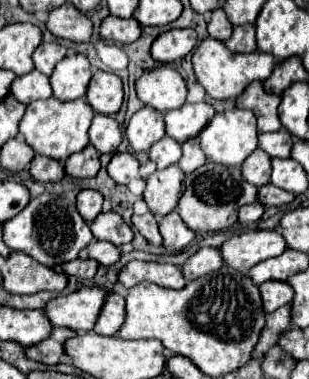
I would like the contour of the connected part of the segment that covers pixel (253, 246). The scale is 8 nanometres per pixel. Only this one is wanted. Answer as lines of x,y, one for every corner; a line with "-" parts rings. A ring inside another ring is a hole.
278,229
250,231
224,241
220,251
228,267
248,273
260,261
282,255
282,251
286,251
286,239
280,235

